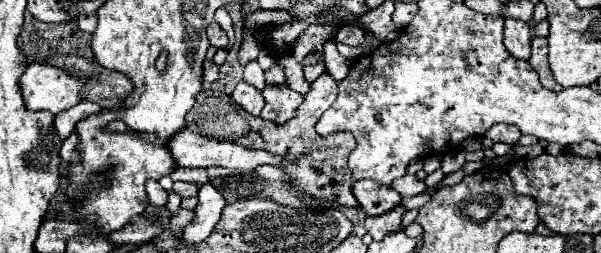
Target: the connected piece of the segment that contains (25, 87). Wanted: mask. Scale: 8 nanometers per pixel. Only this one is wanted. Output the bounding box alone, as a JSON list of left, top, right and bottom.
[19,64,83,114]

